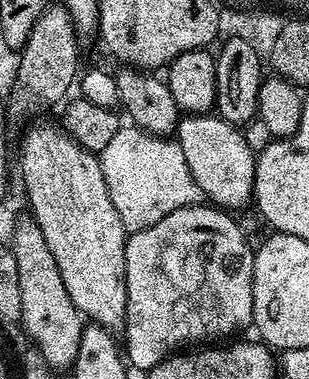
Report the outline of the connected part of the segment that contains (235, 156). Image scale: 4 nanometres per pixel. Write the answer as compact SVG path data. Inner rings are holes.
M186 114L179 119L176 139L184 150L188 170L209 201L226 210L251 203L256 154L248 150L245 135L235 125L217 114Z

